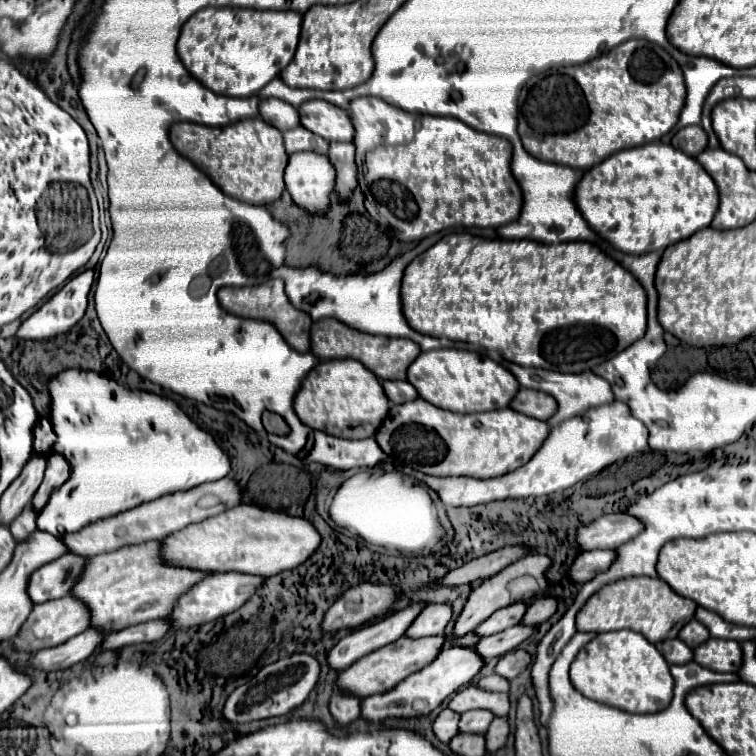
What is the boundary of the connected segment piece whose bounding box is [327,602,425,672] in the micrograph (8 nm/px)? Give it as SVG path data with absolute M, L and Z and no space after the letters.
M411 604L405 610L397 610L389 614L389 618L381 618L381 622L373 622L373 626L355 630L341 638L327 654L327 664L331 670L345 670L359 658L367 656L369 652L395 642L405 634L405 630L411 626L415 616L421 612L425 604Z

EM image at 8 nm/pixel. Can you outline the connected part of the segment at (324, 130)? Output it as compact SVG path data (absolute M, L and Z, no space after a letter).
M309 100L299 108L301 126L309 132L325 138L327 142L351 142L353 140L353 124L345 110L325 102L325 100Z

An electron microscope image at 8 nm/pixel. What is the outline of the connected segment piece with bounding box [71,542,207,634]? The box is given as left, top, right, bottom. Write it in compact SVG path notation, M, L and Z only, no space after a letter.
M143 542L141 546L127 546L125 550L115 550L113 554L87 558L81 576L71 588L71 596L89 608L89 626L109 634L115 630L137 626L141 622L165 618L165 614L169 614L169 610L173 608L173 602L177 602L177 598L185 594L189 586L207 576L193 570L163 566L159 550L159 542Z

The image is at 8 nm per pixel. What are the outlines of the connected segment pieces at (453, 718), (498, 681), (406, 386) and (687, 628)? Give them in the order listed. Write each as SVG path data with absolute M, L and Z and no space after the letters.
M445 708L445 710L437 716L437 720L435 720L435 724L433 724L433 732L435 732L437 740L449 744L451 738L453 738L453 734L459 732L459 730L457 730L457 722L459 722L459 714L453 714L449 708Z
M497 674L477 680L477 686L487 692L509 692L509 682L505 682L505 678L497 678Z
M387 380L387 382L381 382L383 384L383 392L387 394L387 398L393 402L393 404L401 404L401 402L409 402L409 400L415 400L417 394L413 390L413 386L407 382L407 380Z
M691 620L687 622L681 632L679 632L679 638L689 646L689 648L697 648L701 642L705 642L709 638L709 630L699 622L699 620Z

